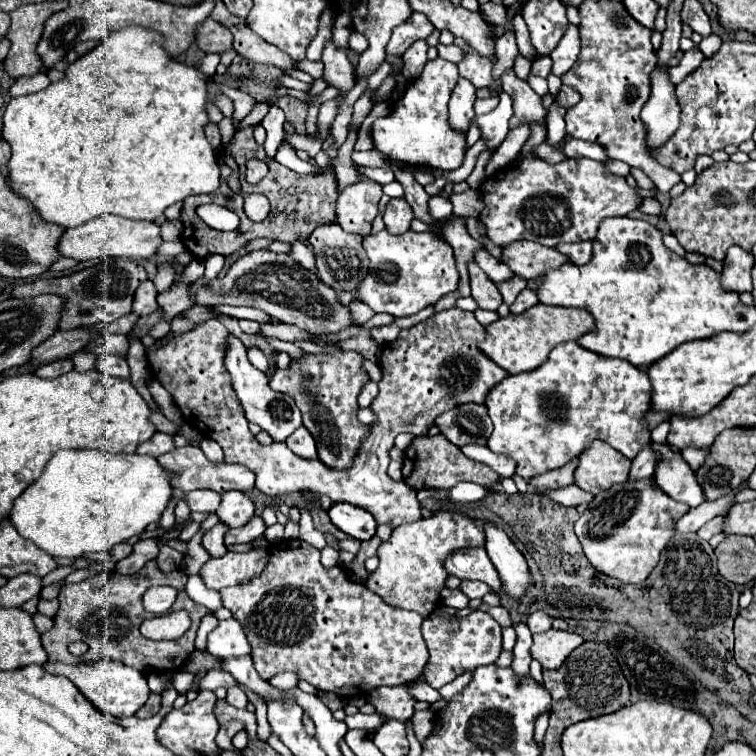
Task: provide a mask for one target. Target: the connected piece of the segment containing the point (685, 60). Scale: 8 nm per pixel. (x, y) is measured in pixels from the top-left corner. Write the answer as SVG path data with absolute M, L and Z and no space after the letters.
M692 47L690 51L686 51L684 57L682 57L682 61L678 63L678 67L672 69L672 81L674 81L674 85L678 85L678 83L680 83L688 73L692 73L702 61L704 61L704 55L702 55L702 51L700 51L698 47Z

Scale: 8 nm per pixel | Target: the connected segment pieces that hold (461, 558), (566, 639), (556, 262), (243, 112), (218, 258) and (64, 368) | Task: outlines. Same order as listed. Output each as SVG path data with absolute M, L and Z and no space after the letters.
M458 549L444 559L444 569L458 579L478 579L492 589L500 589L498 571L494 569L486 549Z
M558 629L538 633L532 639L534 643L530 647L530 655L544 669L558 669L564 657L568 657L582 643L580 635L570 633L570 631L558 631Z
M514 241L502 247L500 261L510 267L510 271L526 281L542 277L546 269L558 269L568 257L562 257L556 249L538 245L534 241Z
M222 83L218 84L218 86L224 95L228 95L228 97L234 101L234 115L232 115L232 121L234 121L234 127L240 129L242 117L246 117L246 115L252 111L256 99L250 97L250 95L246 95L246 93L242 93L239 88L228 87L228 85L222 85Z
M215 254L208 256L205 260L204 277L209 281L216 278L224 266L225 259L223 256Z
M64 359L64 361L54 361L54 363L48 363L48 365L38 367L36 369L36 375L42 377L42 379L54 379L54 377L58 377L62 373L72 371L72 369L74 369L74 363L68 361L68 359Z

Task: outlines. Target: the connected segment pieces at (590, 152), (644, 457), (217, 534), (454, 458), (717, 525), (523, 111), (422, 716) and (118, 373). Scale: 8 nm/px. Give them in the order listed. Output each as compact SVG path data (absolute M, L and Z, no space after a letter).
M568 139L560 151L564 157L590 157L598 161L606 161L606 153L602 153L602 145L590 145L588 141L578 141L578 139Z
M646 445L646 449L642 449L642 453L638 453L638 457L632 459L632 467L630 467L630 481L634 479L644 479L650 477L654 473L654 465L656 465L656 457L654 451L650 449L650 445Z
M218 523L214 525L210 531L204 533L204 539L202 539L202 545L204 549L212 555L212 557L222 557L226 553L226 545L224 545L224 533L226 533L226 525L224 523Z
M436 435L436 437L414 437L414 441L408 445L404 451L404 483L412 489L428 489L430 497L436 501L448 501L448 491L460 483L460 481L472 481L482 487L492 487L494 483L500 481L500 475L492 471L484 463L476 463L468 459L456 445L450 445L446 437Z
M714 517L712 521L708 521L702 529L698 529L698 537L700 539L704 539L704 541L708 541L710 537L714 537L716 533L720 533L722 531L722 521L724 521L724 517Z
M508 71L504 73L502 83L504 83L502 89L512 97L512 105L514 105L514 115L510 119L512 129L522 123L546 125L548 109L542 105L542 97L536 95L526 81L520 81L514 75L514 71Z
M430 709L426 711L416 711L414 717L412 717L412 727L414 727L414 735L418 741L422 741L428 733L430 733L430 727L434 725L434 713Z
M102 355L102 357L98 357L98 365L96 367L106 377L130 379L130 367L128 367L128 363L122 357L118 357L118 355Z

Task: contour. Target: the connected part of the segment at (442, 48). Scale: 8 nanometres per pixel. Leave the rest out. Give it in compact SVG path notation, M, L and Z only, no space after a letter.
M440 43L436 49L438 49L438 57L440 57L440 59L446 59L446 61L450 61L450 63L462 61L462 51L460 51L456 45L442 45L442 43Z

